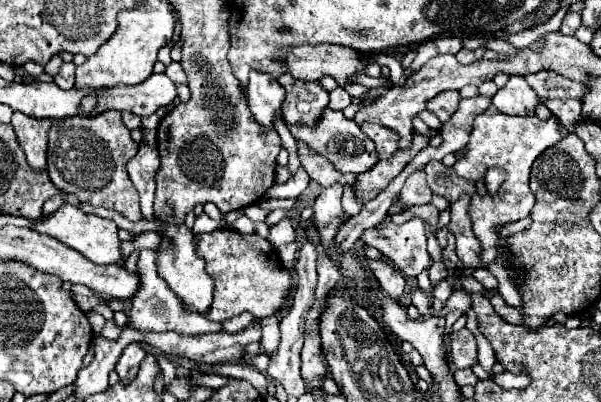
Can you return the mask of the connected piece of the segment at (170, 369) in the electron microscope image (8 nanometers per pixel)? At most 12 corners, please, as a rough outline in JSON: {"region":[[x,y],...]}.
{"region":[[156,356],[164,384],[176,378],[176,366],[166,356]]}

